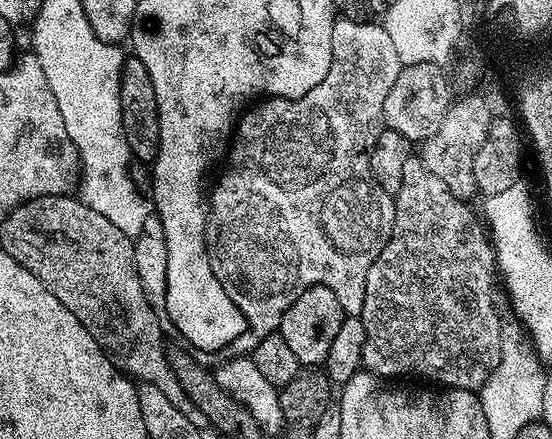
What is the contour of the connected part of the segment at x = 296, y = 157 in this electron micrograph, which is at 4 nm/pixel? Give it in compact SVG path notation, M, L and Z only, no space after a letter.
M336 17L333 24L333 56L329 64L329 72L325 80L317 84L317 88L305 92L305 96L300 98L267 98L252 105L240 117L233 141L229 146L229 153L225 158L227 167L224 168L223 175L220 176L219 183L215 186L215 191L210 191L207 211L207 255L211 262L219 256L229 274L245 272L245 278L251 288L259 288L259 286L263 288L267 280L271 284L277 282L277 288L287 290L287 292L289 290L305 292L314 286L324 286L339 297L341 308L347 316L359 316L363 313L367 273L373 260L381 256L385 244L389 244L389 236L393 232L393 220L395 219L395 199L389 192L385 192L385 188L381 188L381 184L377 184L371 171L371 153L377 142L377 136L385 129L383 121L385 96L389 96L389 88L393 88L393 80L397 80L404 65L397 56L397 48L393 48L393 39L389 37L389 32L385 32L385 28L378 21L367 21Z

